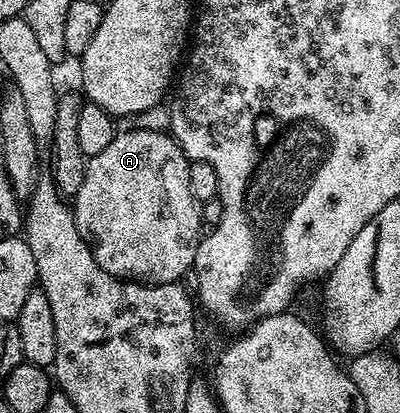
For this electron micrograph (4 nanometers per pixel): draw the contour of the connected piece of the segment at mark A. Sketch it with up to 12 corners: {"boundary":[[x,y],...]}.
{"boundary":[[172,134],[88,156],[73,220],[117,279],[175,283],[203,238]]}

